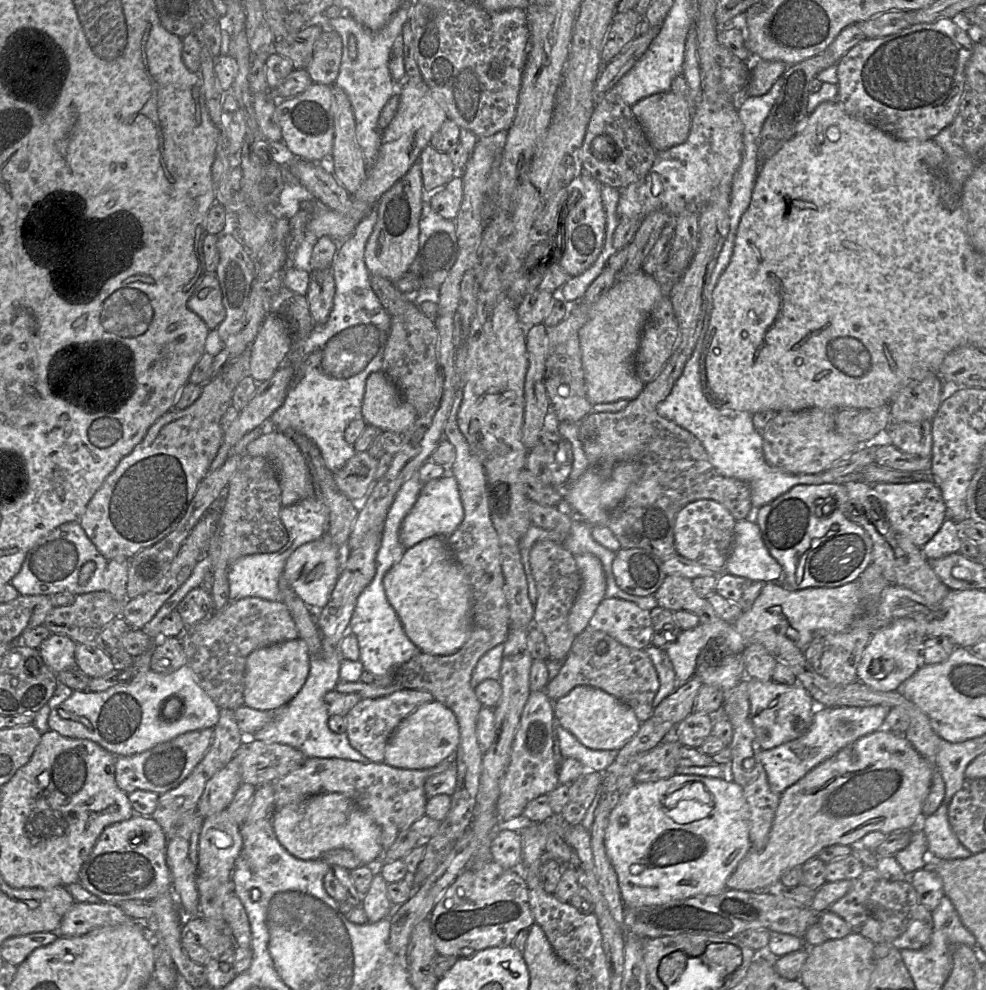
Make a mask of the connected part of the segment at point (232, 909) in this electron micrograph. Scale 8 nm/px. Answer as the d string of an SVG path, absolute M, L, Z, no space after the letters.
M230 891L225 897L223 919L230 926L237 947L251 947L251 931L248 917L233 891Z

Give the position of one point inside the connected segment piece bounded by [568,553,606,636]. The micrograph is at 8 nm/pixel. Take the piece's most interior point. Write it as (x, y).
(593, 582)

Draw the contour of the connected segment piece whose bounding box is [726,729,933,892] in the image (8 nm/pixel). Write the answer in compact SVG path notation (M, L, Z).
M881 729L872 734L864 736L857 741L847 745L841 751L838 751L832 757L826 759L823 763L811 770L807 775L801 778L797 783L788 787L781 795L778 807L775 812L771 830L769 832L766 845L762 849L751 848L746 856L740 861L734 872L728 878L726 887L727 889L741 890L748 892L757 891L771 891L780 889L781 877L795 867L801 867L807 861L818 857L819 853L833 845L856 846L860 840L869 833L881 832L886 836L899 832L899 831L913 831L914 828L919 826L919 821L922 818L922 806L927 798L933 776L932 765L921 756L914 747L905 739L904 736L896 735L885 729Z

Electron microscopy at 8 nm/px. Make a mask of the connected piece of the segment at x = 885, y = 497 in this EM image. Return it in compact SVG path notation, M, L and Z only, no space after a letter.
M882 482L873 484L872 489L882 503L891 526L918 547L922 547L934 536L947 517L941 490L933 482Z

